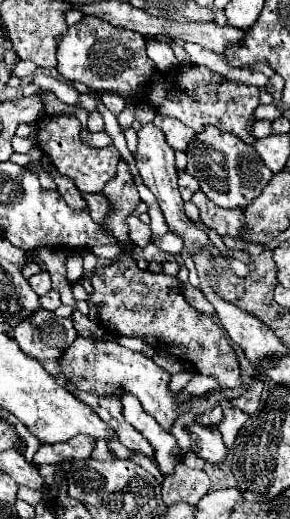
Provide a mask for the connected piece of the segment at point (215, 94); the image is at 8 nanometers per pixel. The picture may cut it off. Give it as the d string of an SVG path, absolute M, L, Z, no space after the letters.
M85 16L79 24L69 26L67 34L59 36L57 72L65 80L83 82L91 90L135 94L139 88L143 88L147 92L147 102L155 106L157 112L179 118L195 132L201 132L203 124L213 124L225 132L233 132L243 142L255 142L255 138L251 136L251 126L255 122L253 110L259 106L261 90L257 86L245 86L225 80L223 76L213 74L203 66L185 66L183 70L173 70L161 76L153 60L145 52L141 34L109 26L109 22L97 16Z

